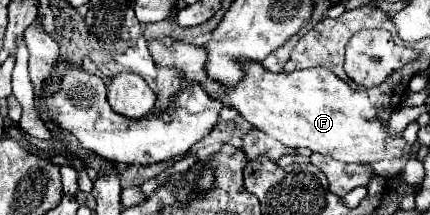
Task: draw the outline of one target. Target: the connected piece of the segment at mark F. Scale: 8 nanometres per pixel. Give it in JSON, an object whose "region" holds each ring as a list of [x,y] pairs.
{"region":[[[153,42],[149,44],[149,52],[155,60],[155,64],[159,66],[173,66],[179,70],[181,78],[187,78],[191,82],[199,82],[209,96],[213,98],[221,98],[221,102],[225,106],[233,106],[247,122],[251,122],[251,126],[263,130],[267,136],[279,140],[285,146],[291,148],[309,148],[311,152],[319,152],[325,156],[331,156],[339,162],[345,164],[373,164],[379,160],[393,160],[393,158],[401,158],[401,156],[411,156],[411,146],[407,146],[407,140],[403,136],[393,138],[389,134],[389,124],[379,120],[377,116],[377,108],[373,108],[371,100],[367,98],[365,90],[355,90],[351,88],[347,82],[343,82],[339,76],[335,76],[331,70],[327,68],[307,68],[307,70],[295,70],[295,72],[281,72],[281,74],[273,74],[269,70],[265,70],[261,64],[245,64],[245,76],[243,80],[233,88],[227,90],[223,88],[219,82],[211,80],[205,74],[205,50],[203,48],[195,48],[183,42],[175,42],[175,44],[165,44],[165,42]]]}

